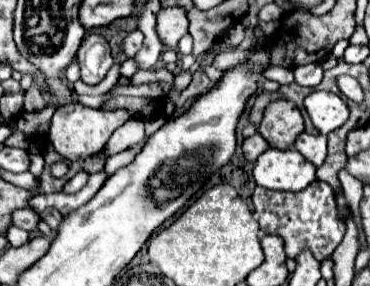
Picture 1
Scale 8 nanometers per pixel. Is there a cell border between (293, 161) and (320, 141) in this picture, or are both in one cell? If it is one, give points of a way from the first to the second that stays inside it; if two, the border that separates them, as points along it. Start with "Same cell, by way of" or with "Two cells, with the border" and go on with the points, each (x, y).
Two cells, with the border (294, 147), (307, 160), (309, 160), (309, 162), (312, 162), (317, 167)

